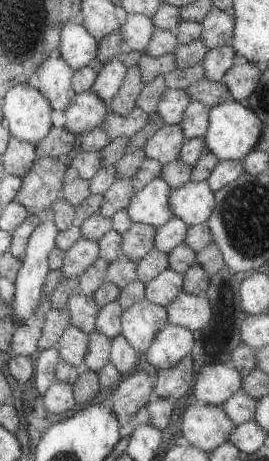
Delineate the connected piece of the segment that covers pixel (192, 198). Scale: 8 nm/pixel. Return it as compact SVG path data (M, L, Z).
M188 180L182 187L171 190L168 197L168 209L187 226L203 224L213 205L213 193L205 181Z

